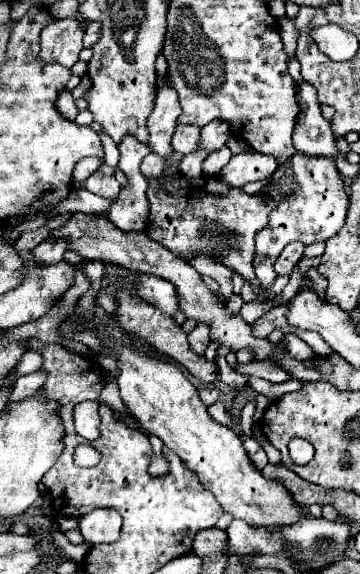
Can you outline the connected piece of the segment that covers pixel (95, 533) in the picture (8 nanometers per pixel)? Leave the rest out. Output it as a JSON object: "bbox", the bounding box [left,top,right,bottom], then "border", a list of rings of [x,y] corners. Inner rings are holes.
{"bbox":[79,509,121,545],"border":[[[97,509],[79,519],[79,531],[89,545],[113,543],[121,531],[121,515],[115,509]]]}

